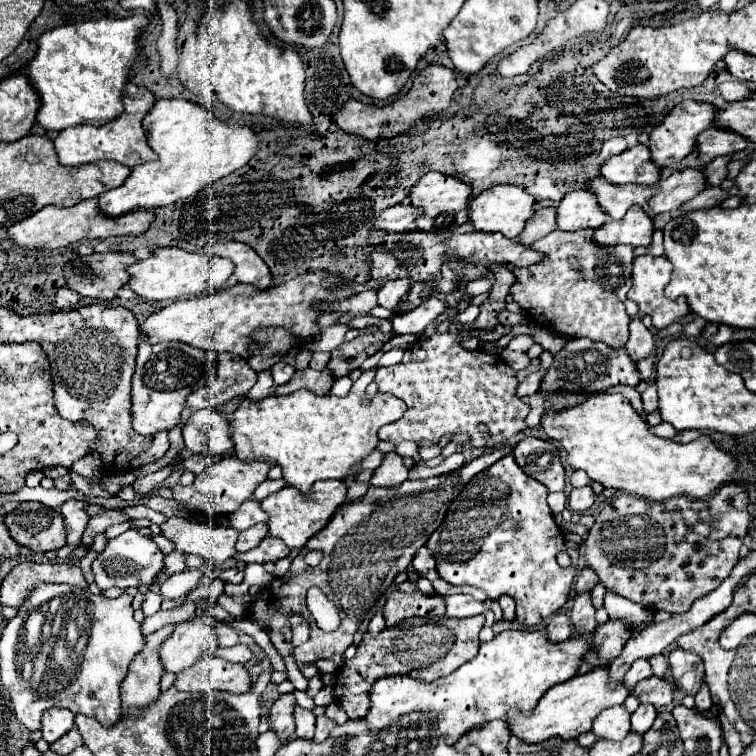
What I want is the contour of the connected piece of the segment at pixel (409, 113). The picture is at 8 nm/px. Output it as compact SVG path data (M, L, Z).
M429 65L427 69L423 69L415 81L413 87L407 95L403 95L401 99L393 101L391 105L385 107L375 107L375 105L363 105L361 101L349 101L337 115L337 125L349 133L349 135L361 135L363 139L369 141L379 141L379 139L391 139L397 135L407 133L409 129L413 129L419 121L423 121L425 117L429 117L431 113L441 113L449 107L451 97L457 89L455 83L455 73L447 67L441 65Z

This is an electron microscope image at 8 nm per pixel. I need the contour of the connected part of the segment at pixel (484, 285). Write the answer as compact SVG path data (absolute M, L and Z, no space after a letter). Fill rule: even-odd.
M477 279L477 281L469 281L467 285L465 285L465 295L481 295L481 293L485 293L489 287L493 285L493 281L487 281L487 279Z

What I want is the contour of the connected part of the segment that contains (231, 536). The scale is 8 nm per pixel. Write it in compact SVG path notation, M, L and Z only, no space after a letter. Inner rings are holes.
M169 517L161 525L161 533L175 543L181 553L195 553L213 565L221 565L235 553L235 533L229 527L195 523L181 517Z

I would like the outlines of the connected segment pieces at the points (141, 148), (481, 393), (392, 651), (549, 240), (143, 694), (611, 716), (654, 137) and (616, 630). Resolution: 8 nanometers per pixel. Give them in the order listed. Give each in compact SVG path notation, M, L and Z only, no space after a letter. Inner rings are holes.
M127 83L123 89L125 111L117 119L113 119L101 127L95 127L95 125L67 127L55 137L53 143L55 143L59 163L65 167L77 167L77 165L109 159L109 161L117 161L117 163L127 165L127 167L135 167L135 165L141 165L143 161L155 159L155 153L149 149L147 139L145 139L145 131L141 125L143 117L149 113L153 103L155 103L155 97L147 89L137 87L133 83Z
M435 333L421 343L425 343L427 349L407 349L401 363L381 367L375 375L379 393L391 393L403 399L409 413L413 413L409 437L393 437L393 443L415 441L421 458L429 460L440 455L442 449L438 443L443 435L467 435L469 445L483 447L485 441L477 431L479 423L487 423L495 445L507 443L527 427L525 417L529 405L515 397L515 371L501 359L501 355L487 353L485 349L467 351L451 333Z
M475 615L469 619L405 619L395 627L383 629L377 637L363 635L357 653L351 661L345 661L335 677L335 697L345 713L355 719L367 713L367 693L371 685L385 675L411 675L415 679L433 681L449 675L463 663L475 657L479 649L479 631L485 623L485 615Z
M555 229L531 247L547 253L547 261L529 267L513 267L517 281L511 287L513 299L531 317L531 321L571 339L587 337L591 341L603 341L613 349L623 349L629 339L631 317L625 313L625 305L617 299L615 291L619 289L619 285L623 285L623 279L631 275L631 263L635 259L633 247L595 245L591 229ZM569 257L577 259L577 269L571 267Z
M173 625L161 627L159 631L145 637L143 651L131 661L129 673L123 681L123 697L121 711L123 717L129 715L131 709L145 709L159 697L159 679L163 675L163 665L159 661L159 645L165 637L171 635Z
M621 707L615 709L605 709L599 713L593 721L593 733L599 739L609 739L609 741L621 741L629 733L629 713Z
M683 101L679 105L675 105L671 109L671 113L665 117L665 121L651 133L649 137L649 149L651 149L651 157L659 167L667 167L673 165L681 159L685 159L689 153L695 151L697 147L697 137L699 133L703 133L705 129L709 129L713 125L713 117L715 117L715 107L711 103L701 103L701 101Z
M609 621L609 623L597 627L597 631L593 633L591 645L599 659L611 661L611 659L619 657L619 653L623 651L623 647L631 635L633 635L631 629L627 625L623 625L621 621Z

